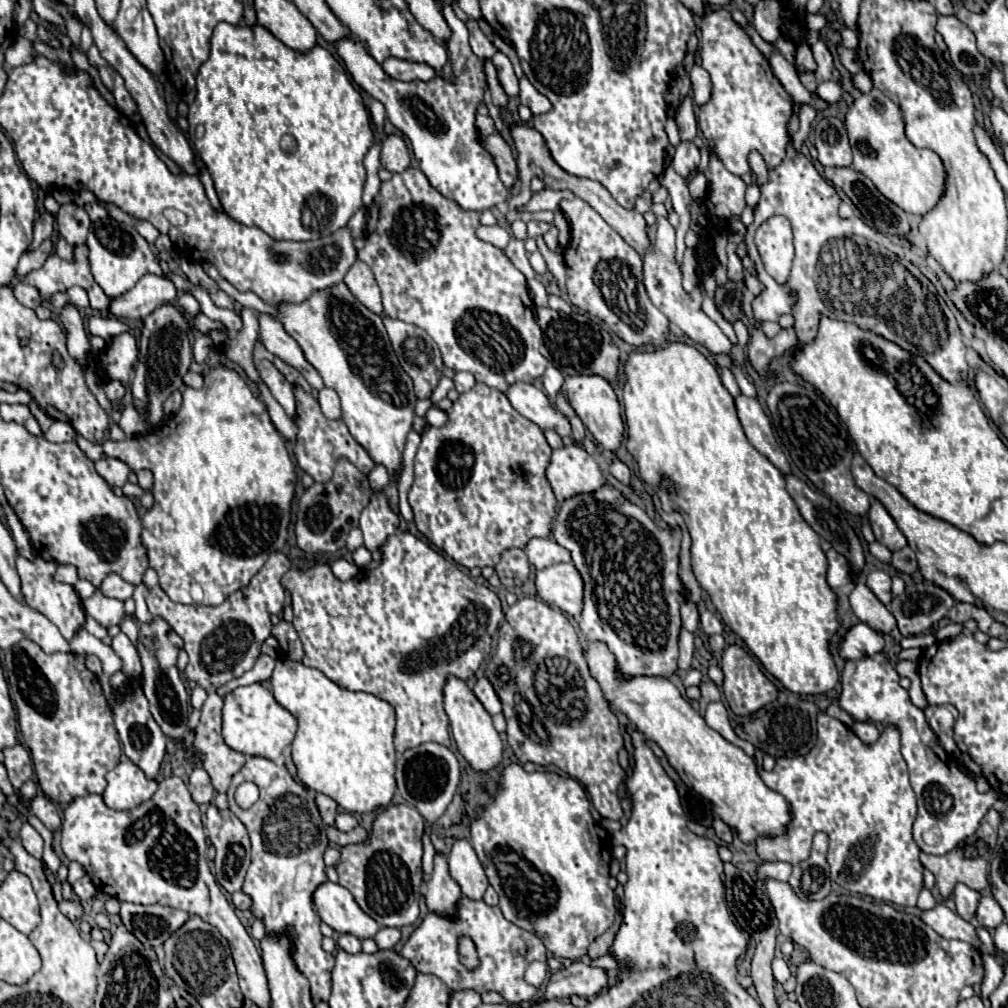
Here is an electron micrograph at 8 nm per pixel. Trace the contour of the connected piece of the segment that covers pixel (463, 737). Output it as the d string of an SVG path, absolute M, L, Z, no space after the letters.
M448 678L448 684L444 686L444 708L450 718L452 736L456 740L458 752L464 756L468 766L474 772L490 772L502 762L502 740L492 726L490 714L484 710L484 706L478 702L478 698L470 692L466 682L458 678Z

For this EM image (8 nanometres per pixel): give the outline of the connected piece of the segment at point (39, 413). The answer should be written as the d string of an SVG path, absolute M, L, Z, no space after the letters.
M32 399L32 401L28 405L31 413L38 421L42 432L46 432L48 428L54 422L53 418L50 418L46 412L43 412L39 405Z

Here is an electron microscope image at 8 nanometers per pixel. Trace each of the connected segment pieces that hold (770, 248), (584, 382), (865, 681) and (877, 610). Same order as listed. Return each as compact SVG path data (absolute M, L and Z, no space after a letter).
M784 216L768 218L756 230L756 248L764 262L764 268L774 274L774 278L782 284L788 282L792 260L794 260L794 246L792 246L792 228Z
M568 376L564 380L562 390L566 390L566 396L568 396L572 408L576 410L576 414L580 416L580 420L584 422L588 432L594 436L594 440L604 450L616 452L624 438L624 424L622 424L622 416L620 416L618 398L616 398L610 382L604 380L602 376Z
M882 654L870 656L866 660L848 660L842 672L842 694L840 708L844 708L852 718L874 724L894 724L900 728L902 736L902 756L908 764L910 784L918 798L918 816L914 822L914 840L926 854L946 854L972 836L984 818L986 810L994 804L996 794L980 794L976 782L968 776L941 747L922 710L918 710L910 698L908 690L898 684L898 672L890 660Z
M856 582L850 592L850 606L860 622L868 624L878 632L892 632L896 628L894 616L886 610L886 606L872 594L866 584Z

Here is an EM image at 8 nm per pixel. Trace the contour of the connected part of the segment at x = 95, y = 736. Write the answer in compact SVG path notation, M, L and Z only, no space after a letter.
M24 638L6 650L4 674L16 706L22 742L32 752L42 792L60 806L92 790L102 794L106 772L120 762L122 746L102 686L96 674L86 668L86 656L74 652L46 654L36 642Z

